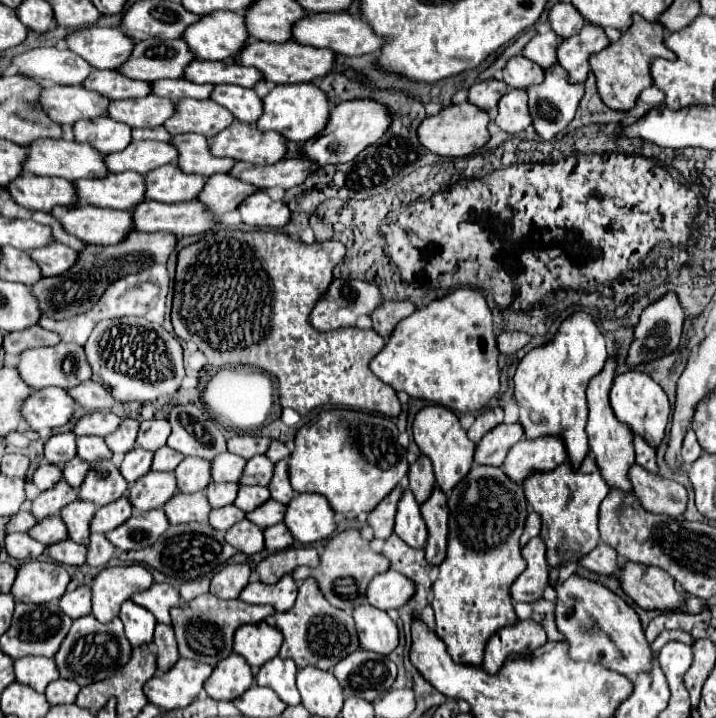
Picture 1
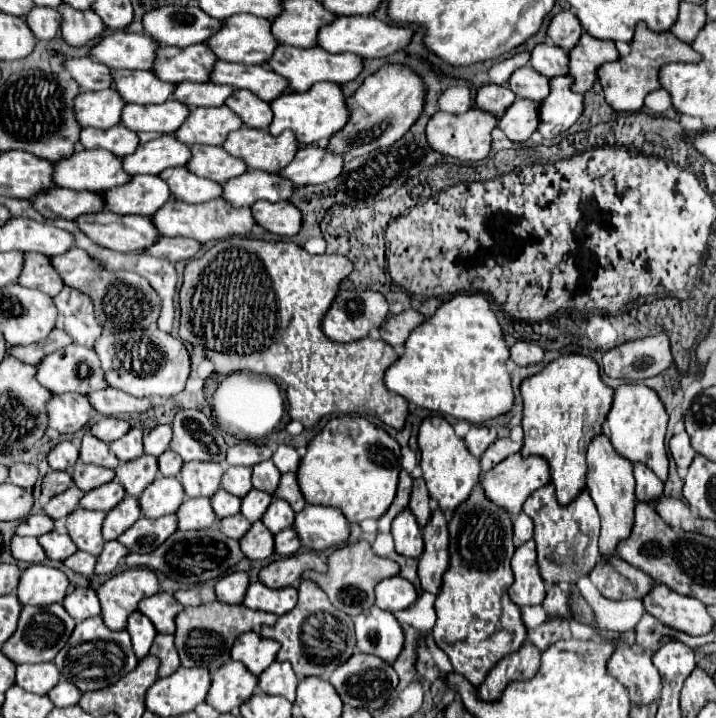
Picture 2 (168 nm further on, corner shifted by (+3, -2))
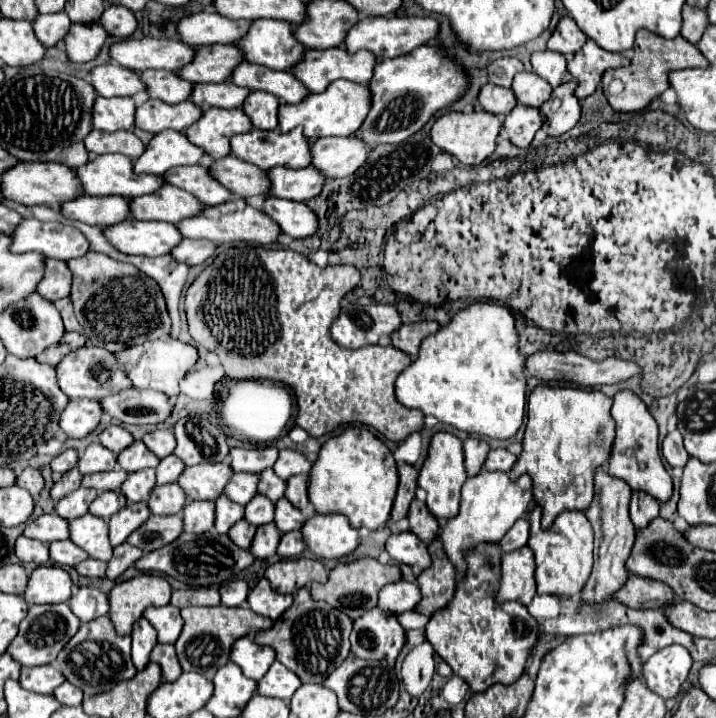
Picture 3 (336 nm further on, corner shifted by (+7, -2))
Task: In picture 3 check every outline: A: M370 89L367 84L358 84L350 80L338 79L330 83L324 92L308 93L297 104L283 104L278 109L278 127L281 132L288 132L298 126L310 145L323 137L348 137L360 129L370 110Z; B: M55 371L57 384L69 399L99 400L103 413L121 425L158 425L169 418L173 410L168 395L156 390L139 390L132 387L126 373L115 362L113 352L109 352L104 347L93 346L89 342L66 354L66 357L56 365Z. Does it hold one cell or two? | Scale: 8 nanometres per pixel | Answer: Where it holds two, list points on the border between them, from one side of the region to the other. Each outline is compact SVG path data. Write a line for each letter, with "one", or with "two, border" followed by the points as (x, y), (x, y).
A: one
B: two, border (131, 387), (111, 393), (99, 400)

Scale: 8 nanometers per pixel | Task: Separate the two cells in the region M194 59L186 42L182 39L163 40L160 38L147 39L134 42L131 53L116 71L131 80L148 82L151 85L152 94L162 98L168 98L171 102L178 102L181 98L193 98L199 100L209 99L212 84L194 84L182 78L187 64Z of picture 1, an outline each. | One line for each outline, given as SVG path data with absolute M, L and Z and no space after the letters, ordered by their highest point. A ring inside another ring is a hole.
M160 38L134 42L131 53L116 71L131 80L154 82L181 78L187 64L194 59L182 39Z
M182 77L176 79L159 79L150 82L152 94L162 98L168 98L171 102L178 102L181 98L193 98L199 100L209 99L212 84L194 84Z

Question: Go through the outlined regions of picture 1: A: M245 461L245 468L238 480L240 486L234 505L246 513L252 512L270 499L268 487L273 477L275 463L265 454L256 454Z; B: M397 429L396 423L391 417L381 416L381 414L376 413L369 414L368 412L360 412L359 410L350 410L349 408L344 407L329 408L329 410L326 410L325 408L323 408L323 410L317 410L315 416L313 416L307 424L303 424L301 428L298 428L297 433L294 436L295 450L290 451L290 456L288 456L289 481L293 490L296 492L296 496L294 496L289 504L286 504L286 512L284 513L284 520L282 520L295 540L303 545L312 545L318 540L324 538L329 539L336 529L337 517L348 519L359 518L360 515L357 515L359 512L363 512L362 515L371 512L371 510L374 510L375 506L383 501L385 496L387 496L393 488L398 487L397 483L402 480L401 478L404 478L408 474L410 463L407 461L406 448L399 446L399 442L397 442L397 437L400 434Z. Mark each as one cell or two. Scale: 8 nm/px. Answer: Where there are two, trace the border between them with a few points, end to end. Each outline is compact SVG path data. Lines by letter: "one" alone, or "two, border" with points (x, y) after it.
A: two, border (240, 485), (257, 484), (267, 487)
B: two, border (296, 493), (310, 491), (322, 495), (337, 516)

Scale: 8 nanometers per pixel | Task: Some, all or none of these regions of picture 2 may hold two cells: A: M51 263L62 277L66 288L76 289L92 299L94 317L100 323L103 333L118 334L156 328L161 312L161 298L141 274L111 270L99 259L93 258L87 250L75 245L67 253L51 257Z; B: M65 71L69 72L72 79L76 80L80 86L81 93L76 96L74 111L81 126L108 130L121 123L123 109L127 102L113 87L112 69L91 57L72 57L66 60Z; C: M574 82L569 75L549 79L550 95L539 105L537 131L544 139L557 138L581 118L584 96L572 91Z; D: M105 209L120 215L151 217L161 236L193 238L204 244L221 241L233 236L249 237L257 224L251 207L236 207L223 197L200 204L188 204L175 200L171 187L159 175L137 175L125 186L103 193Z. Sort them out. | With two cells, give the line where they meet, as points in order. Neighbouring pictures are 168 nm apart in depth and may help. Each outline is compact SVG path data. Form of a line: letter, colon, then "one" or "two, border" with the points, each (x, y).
A: one
B: two, border (112, 87), (96, 90), (81, 92)
C: one
D: two, border (175, 200), (165, 204), (151, 217)

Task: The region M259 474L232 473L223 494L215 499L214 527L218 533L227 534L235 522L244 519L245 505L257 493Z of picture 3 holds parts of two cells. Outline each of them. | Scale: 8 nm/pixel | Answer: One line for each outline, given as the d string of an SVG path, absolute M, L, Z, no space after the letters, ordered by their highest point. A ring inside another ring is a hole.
M232 473L223 493L236 504L248 505L257 493L258 482L259 474Z
M220 494L215 499L215 522L214 527L218 533L227 534L235 522L244 519L245 505L236 504L229 500L226 495Z

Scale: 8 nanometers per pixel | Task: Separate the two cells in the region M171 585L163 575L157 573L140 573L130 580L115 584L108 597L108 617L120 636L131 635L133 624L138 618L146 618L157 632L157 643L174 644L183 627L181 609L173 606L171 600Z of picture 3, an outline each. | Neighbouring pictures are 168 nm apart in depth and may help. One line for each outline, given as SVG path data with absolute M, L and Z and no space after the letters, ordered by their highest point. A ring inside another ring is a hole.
M140 573L115 584L108 597L108 617L120 636L131 635L133 624L143 617L144 609L165 606L171 600L171 585L163 575Z
M172 603L144 609L143 618L155 628L157 643L174 644L182 631L181 609L173 606Z

